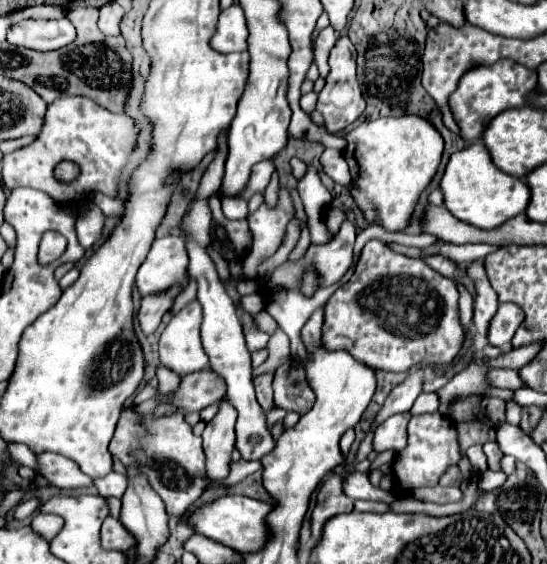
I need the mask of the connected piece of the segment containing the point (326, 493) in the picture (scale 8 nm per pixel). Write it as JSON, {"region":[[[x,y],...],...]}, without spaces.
{"region":[[[332,475],[321,485],[319,495],[317,495],[317,505],[311,513],[311,537],[317,543],[321,533],[323,533],[323,525],[339,513],[351,513],[353,511],[353,499],[345,497],[343,487],[341,487],[341,479],[337,475]]]}

